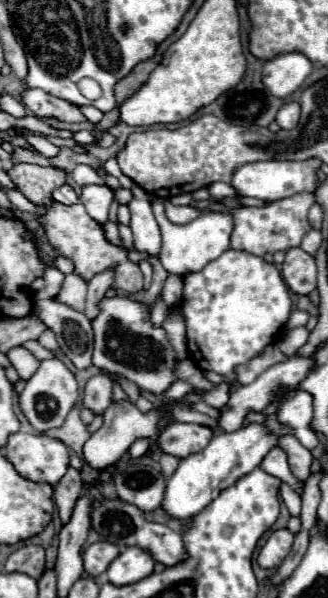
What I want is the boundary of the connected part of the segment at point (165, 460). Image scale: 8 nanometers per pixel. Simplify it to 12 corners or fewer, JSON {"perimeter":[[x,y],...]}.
{"perimeter":[[163,454],[159,464],[163,474],[169,478],[179,460],[175,456]]}

